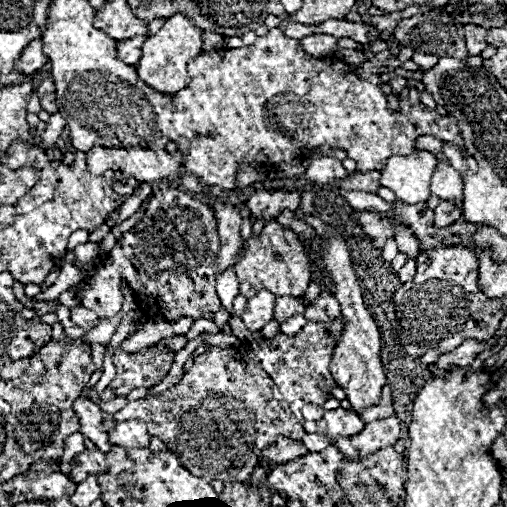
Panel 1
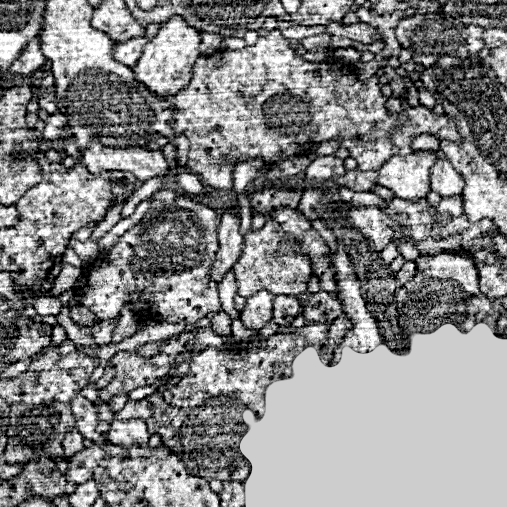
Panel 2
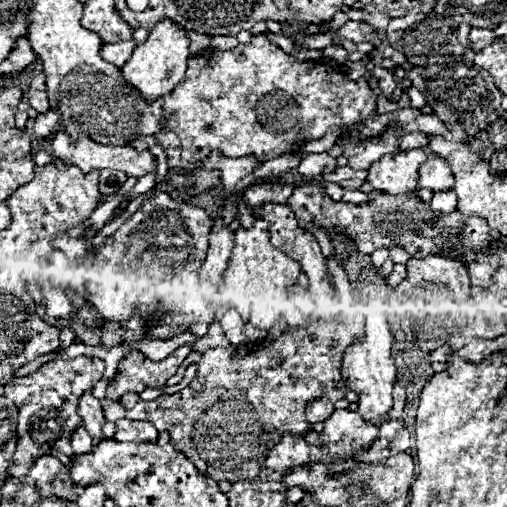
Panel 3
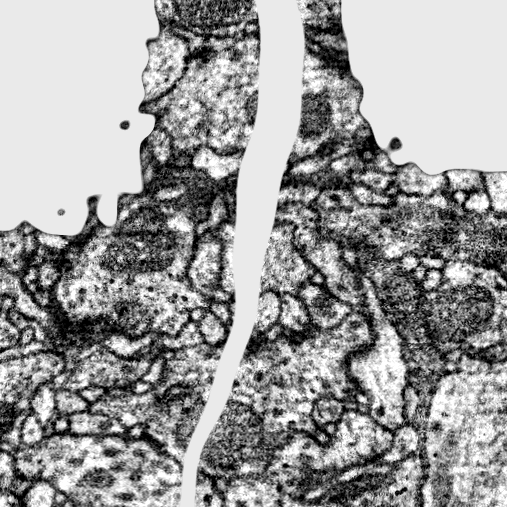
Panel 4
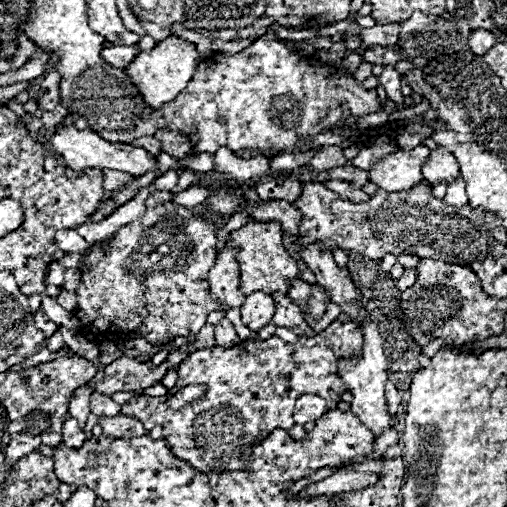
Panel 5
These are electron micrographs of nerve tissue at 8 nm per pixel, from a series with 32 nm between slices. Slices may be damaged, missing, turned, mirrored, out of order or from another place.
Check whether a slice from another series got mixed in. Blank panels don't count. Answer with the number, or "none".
none

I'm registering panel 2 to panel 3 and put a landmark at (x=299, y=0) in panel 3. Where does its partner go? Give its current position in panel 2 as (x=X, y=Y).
(x=308, y=1)

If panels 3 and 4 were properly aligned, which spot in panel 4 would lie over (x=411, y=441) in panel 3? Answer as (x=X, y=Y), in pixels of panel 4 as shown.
(x=421, y=443)

